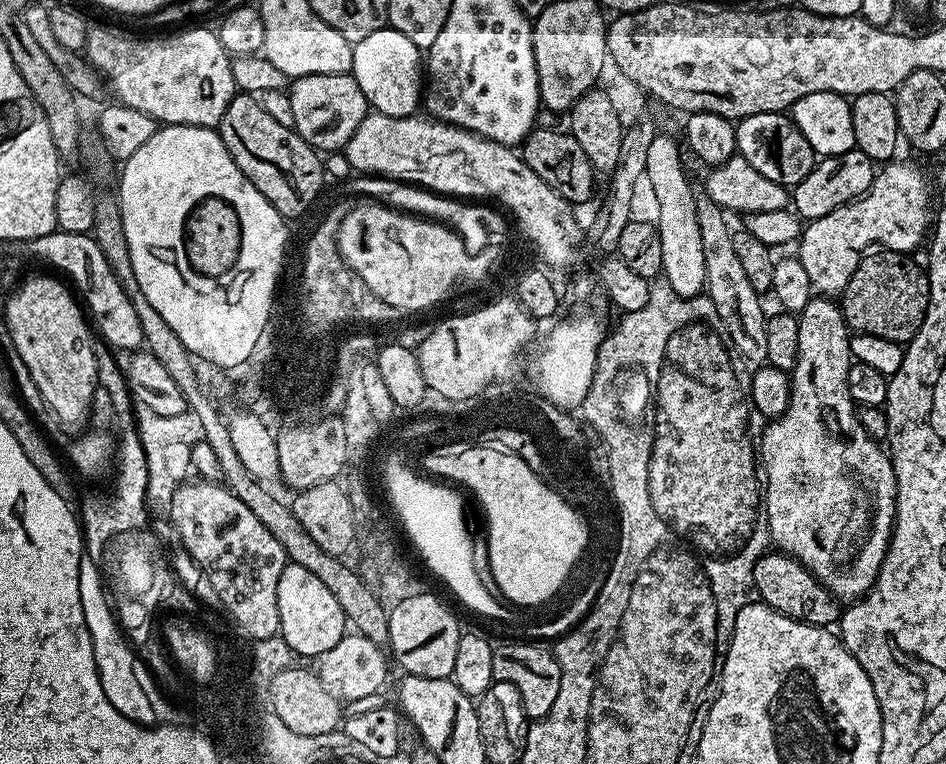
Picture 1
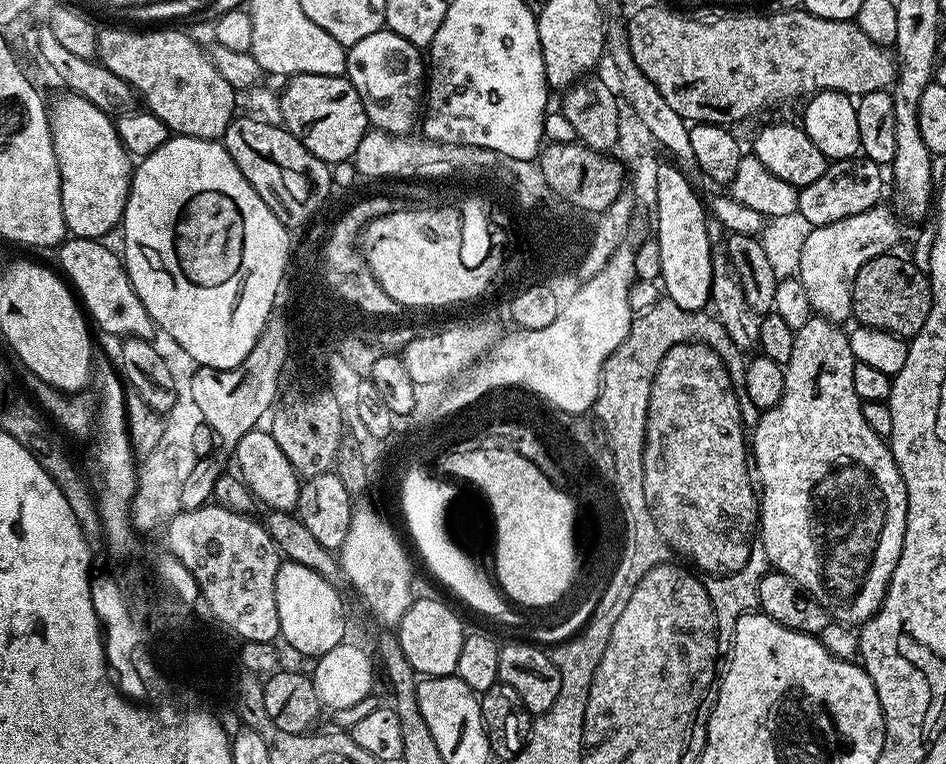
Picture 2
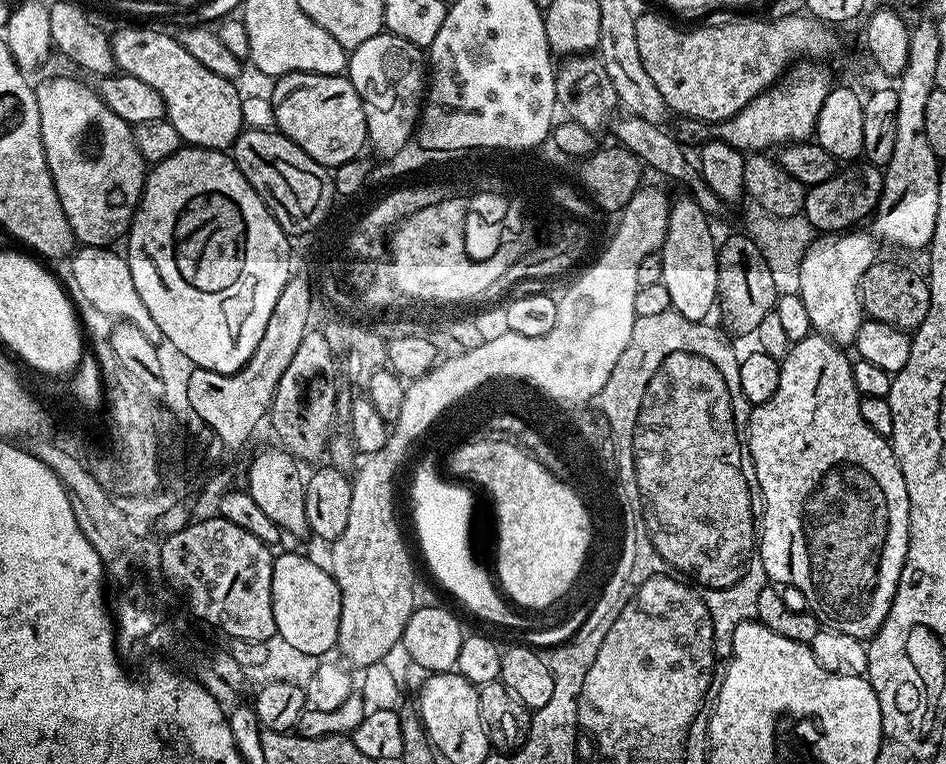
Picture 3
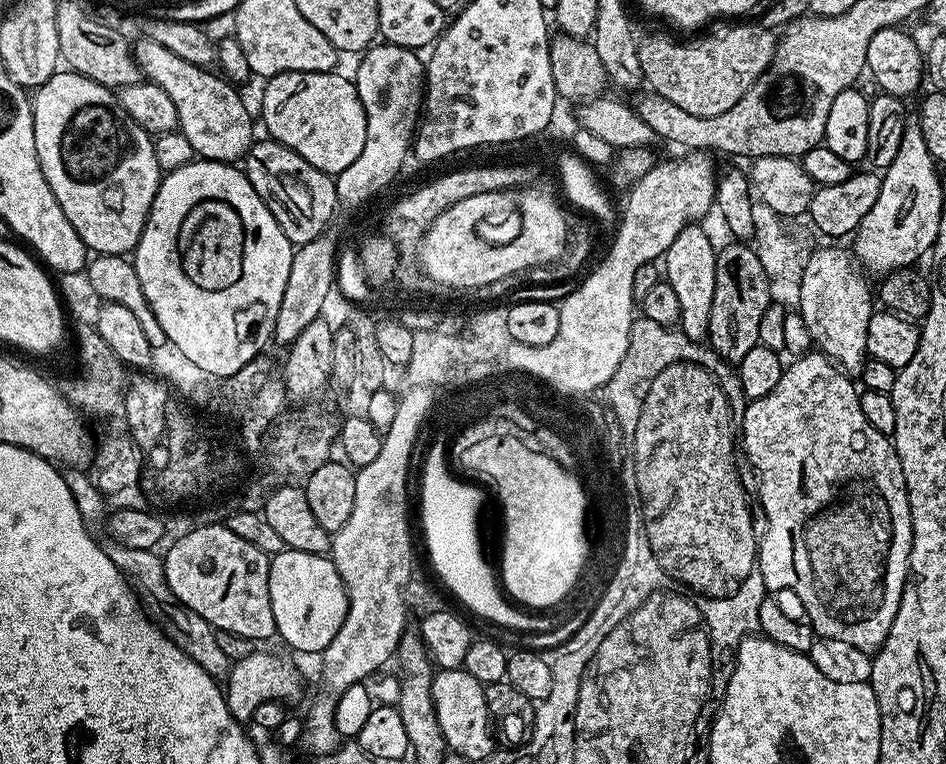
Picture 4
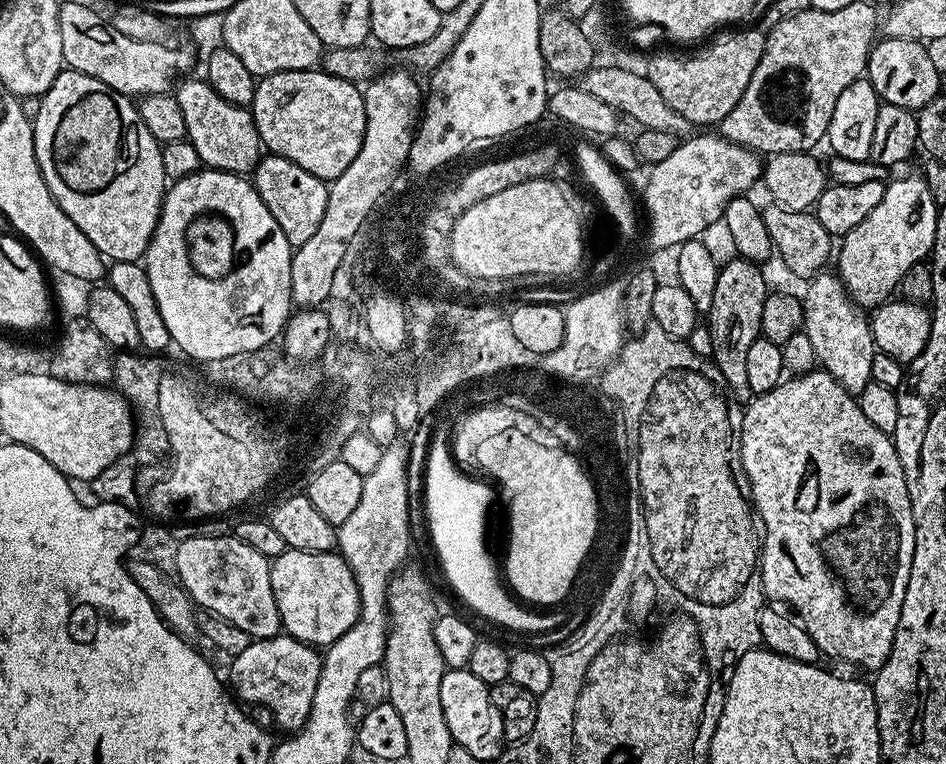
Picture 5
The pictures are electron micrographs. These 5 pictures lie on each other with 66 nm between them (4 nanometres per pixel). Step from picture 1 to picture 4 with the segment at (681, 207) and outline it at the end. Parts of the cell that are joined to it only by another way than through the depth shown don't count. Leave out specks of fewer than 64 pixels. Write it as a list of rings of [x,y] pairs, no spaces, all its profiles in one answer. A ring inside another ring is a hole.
[[[695,223],[689,224],[679,232],[662,258],[662,272],[666,282],[672,287],[674,294],[678,294],[679,331],[684,332],[691,340],[703,341],[708,335],[711,302],[714,299],[716,255],[717,252],[712,248],[708,237]]]

